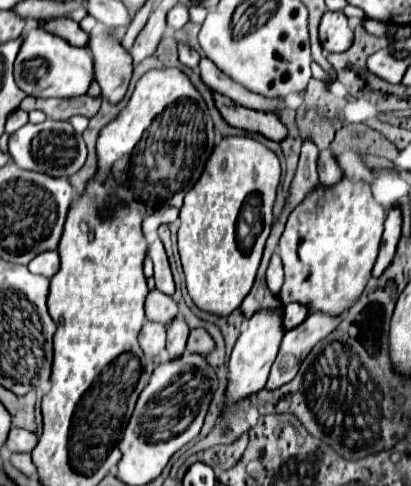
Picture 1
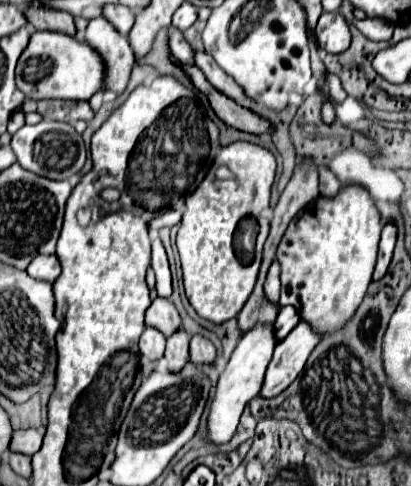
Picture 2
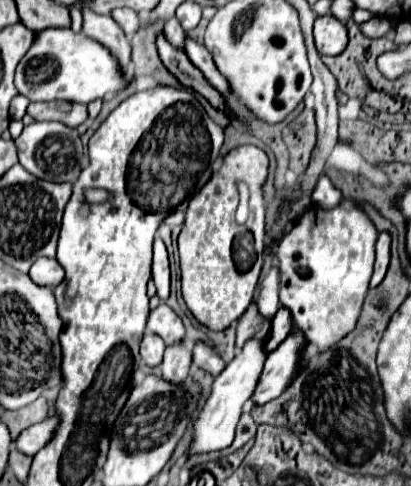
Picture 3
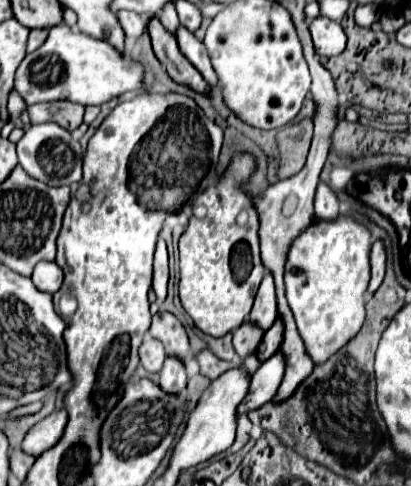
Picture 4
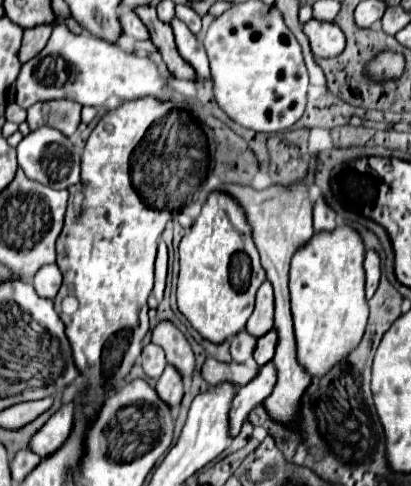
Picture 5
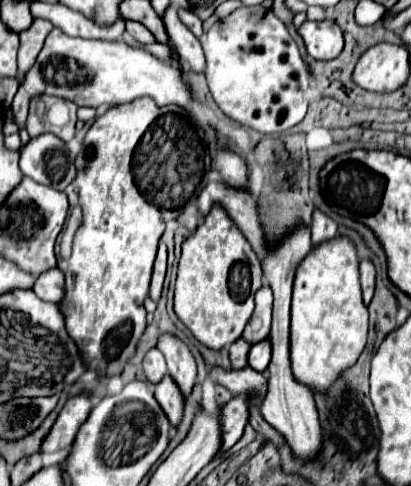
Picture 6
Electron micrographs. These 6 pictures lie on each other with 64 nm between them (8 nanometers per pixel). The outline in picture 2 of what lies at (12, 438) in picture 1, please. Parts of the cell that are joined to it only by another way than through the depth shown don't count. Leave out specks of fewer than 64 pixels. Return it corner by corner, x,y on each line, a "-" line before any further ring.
46,428
16,430
14,436
12,436
12,442
10,442
10,450
12,450
12,452
20,452
20,454
32,456
32,454
40,448
40,444
42,444
44,432
46,432

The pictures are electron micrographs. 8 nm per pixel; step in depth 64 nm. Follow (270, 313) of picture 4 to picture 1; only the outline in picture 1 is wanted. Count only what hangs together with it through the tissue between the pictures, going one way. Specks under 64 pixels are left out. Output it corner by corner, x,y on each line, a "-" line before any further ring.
278,254
272,256
270,260
270,266
268,266
268,272
266,272
266,284
268,284
268,290
276,296
282,288
282,280
284,280
284,272
282,272
282,260

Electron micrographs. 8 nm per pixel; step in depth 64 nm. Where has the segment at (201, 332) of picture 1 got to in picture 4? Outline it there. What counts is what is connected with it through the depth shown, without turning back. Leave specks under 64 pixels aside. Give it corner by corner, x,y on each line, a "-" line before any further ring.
202,350
198,354
198,364
200,364
200,374
210,380
216,380
228,368
236,368
236,362
224,362
216,358
210,350

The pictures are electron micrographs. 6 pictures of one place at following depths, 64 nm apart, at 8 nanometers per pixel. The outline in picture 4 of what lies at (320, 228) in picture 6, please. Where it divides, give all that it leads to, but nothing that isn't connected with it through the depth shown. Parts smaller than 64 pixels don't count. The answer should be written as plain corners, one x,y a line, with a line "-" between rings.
320,182
316,190
314,218
316,220
336,220
338,218
338,198
324,182

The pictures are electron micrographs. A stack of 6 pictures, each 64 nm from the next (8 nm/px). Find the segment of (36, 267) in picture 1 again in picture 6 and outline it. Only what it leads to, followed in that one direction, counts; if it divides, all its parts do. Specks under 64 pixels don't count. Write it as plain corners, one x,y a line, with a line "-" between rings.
52,268
36,278
36,284
32,288
36,296
44,302
54,302
60,304
64,298
64,274
58,268

